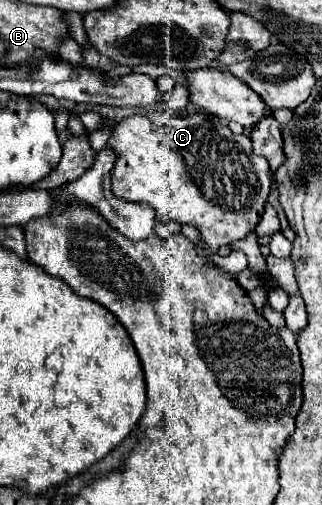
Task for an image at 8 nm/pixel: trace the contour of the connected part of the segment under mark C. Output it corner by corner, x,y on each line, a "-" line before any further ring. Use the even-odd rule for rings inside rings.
168,111
132,115
112,127
108,147
116,155
112,169
112,193
124,201
142,201
154,207
160,221
192,223
212,253
220,247
244,239
254,231
264,213
270,193
268,161
254,155
252,143
244,135
234,135
222,121
212,121
206,115
172,115

